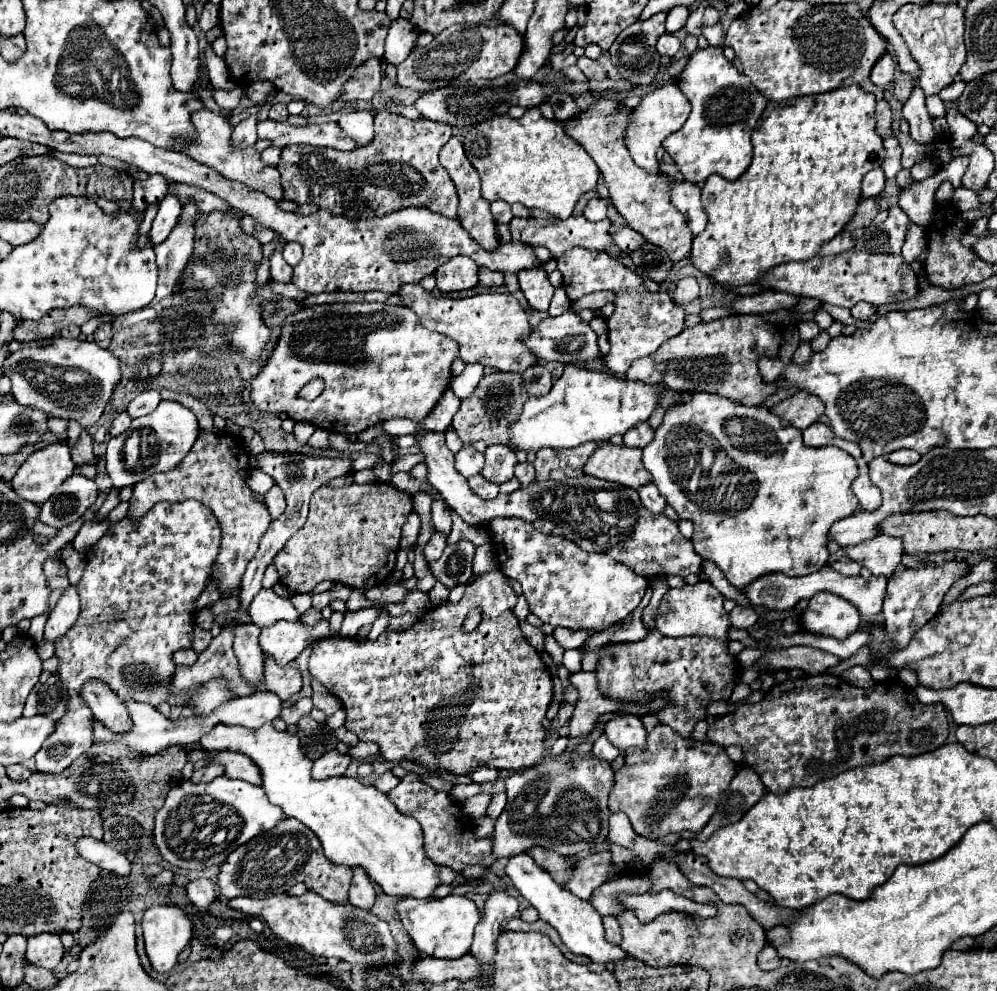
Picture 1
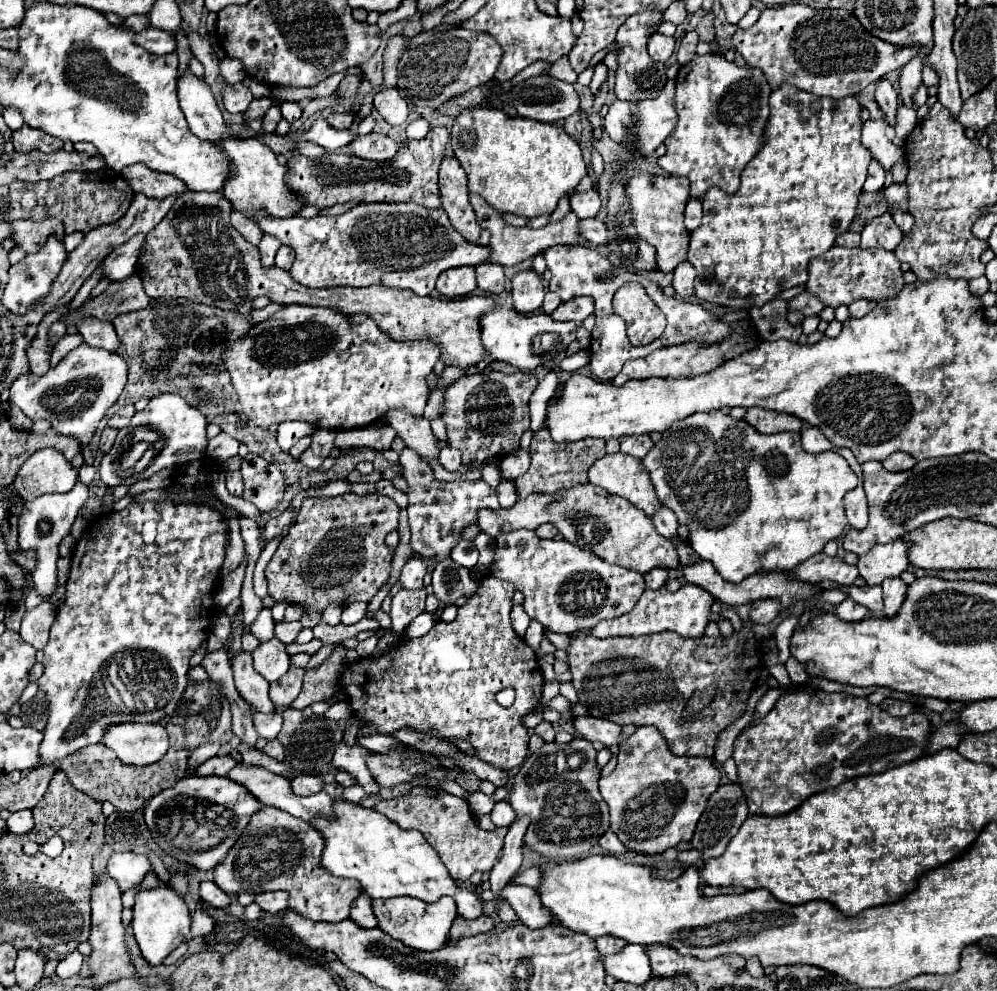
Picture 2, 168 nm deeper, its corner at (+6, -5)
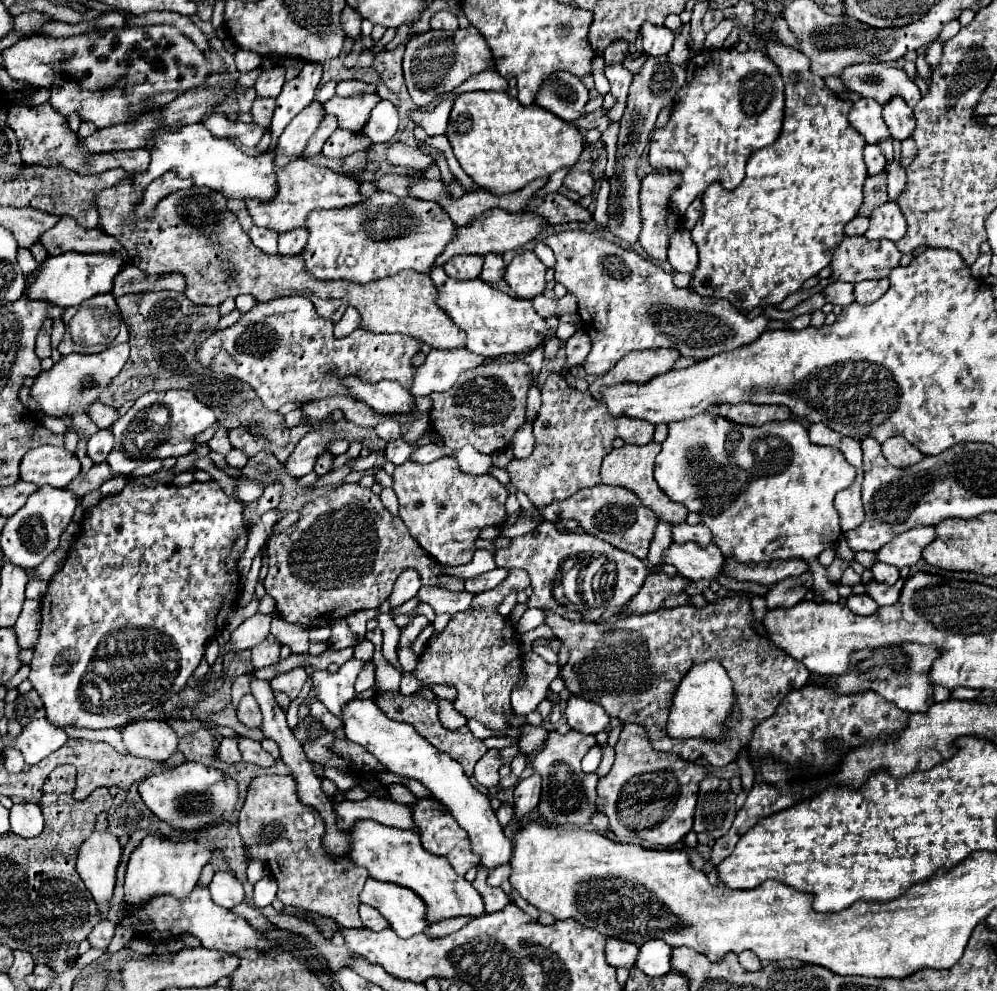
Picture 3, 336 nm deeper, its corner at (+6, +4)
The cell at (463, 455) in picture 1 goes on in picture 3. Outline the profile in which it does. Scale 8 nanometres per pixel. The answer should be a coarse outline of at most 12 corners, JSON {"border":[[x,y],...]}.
{"border":[[438,443],[418,447],[410,459],[416,463],[432,463],[440,459]]}

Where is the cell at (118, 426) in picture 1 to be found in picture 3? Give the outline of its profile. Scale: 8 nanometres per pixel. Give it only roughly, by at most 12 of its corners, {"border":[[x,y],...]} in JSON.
{"border":[[100,429],[88,441],[88,457],[104,463],[114,447],[110,429]]}

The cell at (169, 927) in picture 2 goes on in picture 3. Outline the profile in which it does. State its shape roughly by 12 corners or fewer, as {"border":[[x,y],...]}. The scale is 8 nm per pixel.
{"border":[[146,835],[128,861],[126,903],[188,897],[212,847]]}

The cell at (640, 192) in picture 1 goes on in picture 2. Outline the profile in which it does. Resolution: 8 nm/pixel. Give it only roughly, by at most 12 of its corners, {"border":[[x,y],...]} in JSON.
{"border":[[638,172],[626,196],[658,270],[686,260],[688,180]]}

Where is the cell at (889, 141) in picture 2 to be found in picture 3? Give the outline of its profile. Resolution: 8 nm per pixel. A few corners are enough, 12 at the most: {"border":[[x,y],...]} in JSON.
{"border":[[858,99],[848,115],[866,143],[890,137],[882,107]]}

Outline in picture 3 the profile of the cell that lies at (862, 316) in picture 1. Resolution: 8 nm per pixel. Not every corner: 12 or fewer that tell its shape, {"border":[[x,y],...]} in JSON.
{"border":[[888,279],[854,285],[858,303],[874,303],[888,291]]}

